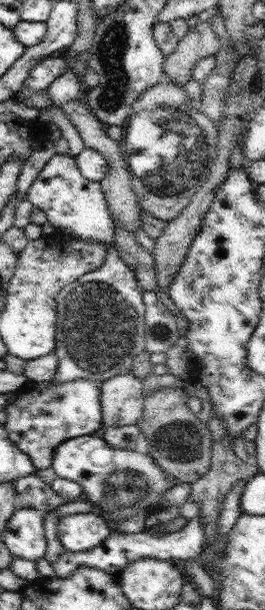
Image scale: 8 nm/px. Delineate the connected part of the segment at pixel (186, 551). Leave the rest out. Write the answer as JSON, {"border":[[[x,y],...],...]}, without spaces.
{"border":[[[200,514],[189,519],[182,530],[172,533],[154,534],[147,530],[142,530],[140,533],[123,533],[112,529],[108,538],[102,544],[90,550],[72,552],[65,548],[64,552],[54,563],[49,563],[50,571],[56,577],[66,578],[74,575],[78,567],[88,565],[88,567],[104,570],[104,572],[110,574],[110,577],[116,583],[119,583],[120,575],[122,575],[122,570],[126,568],[126,565],[134,563],[141,558],[157,558],[158,560],[176,558],[186,561],[198,558],[205,547],[206,537],[205,522],[201,519]]]}

